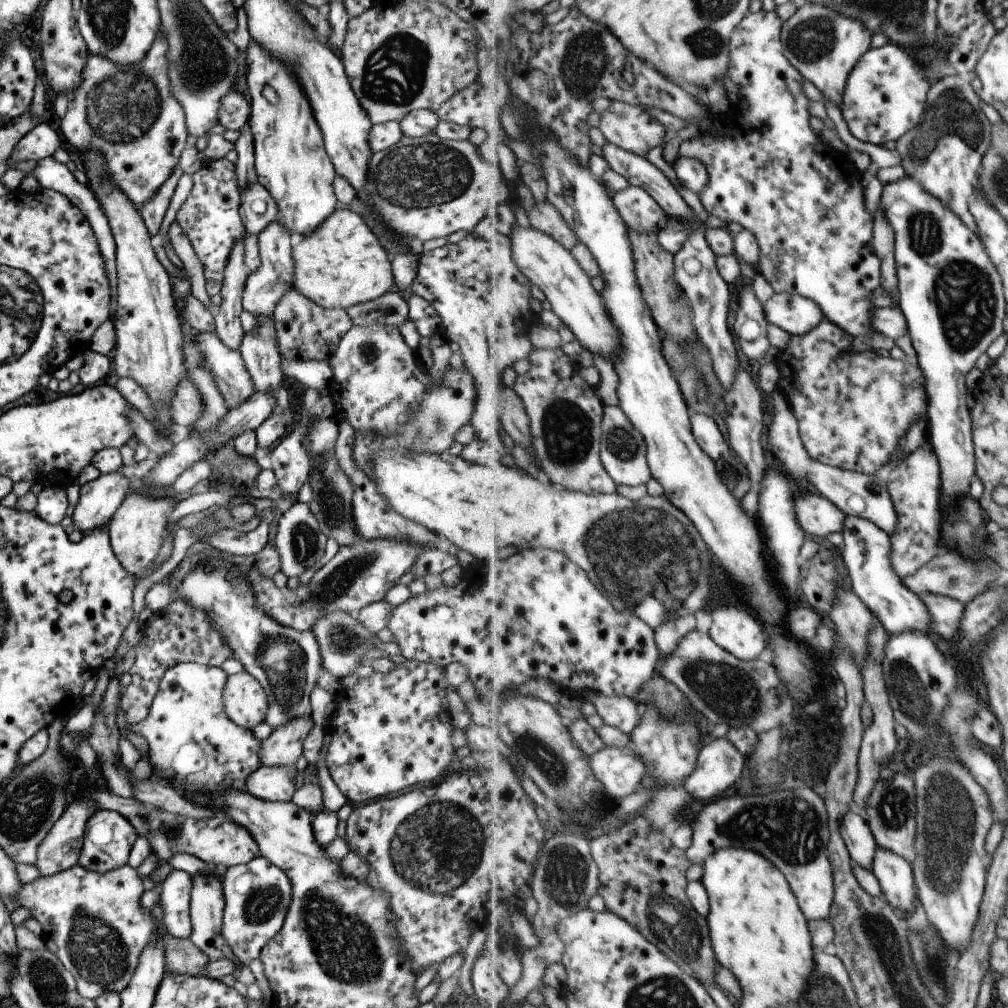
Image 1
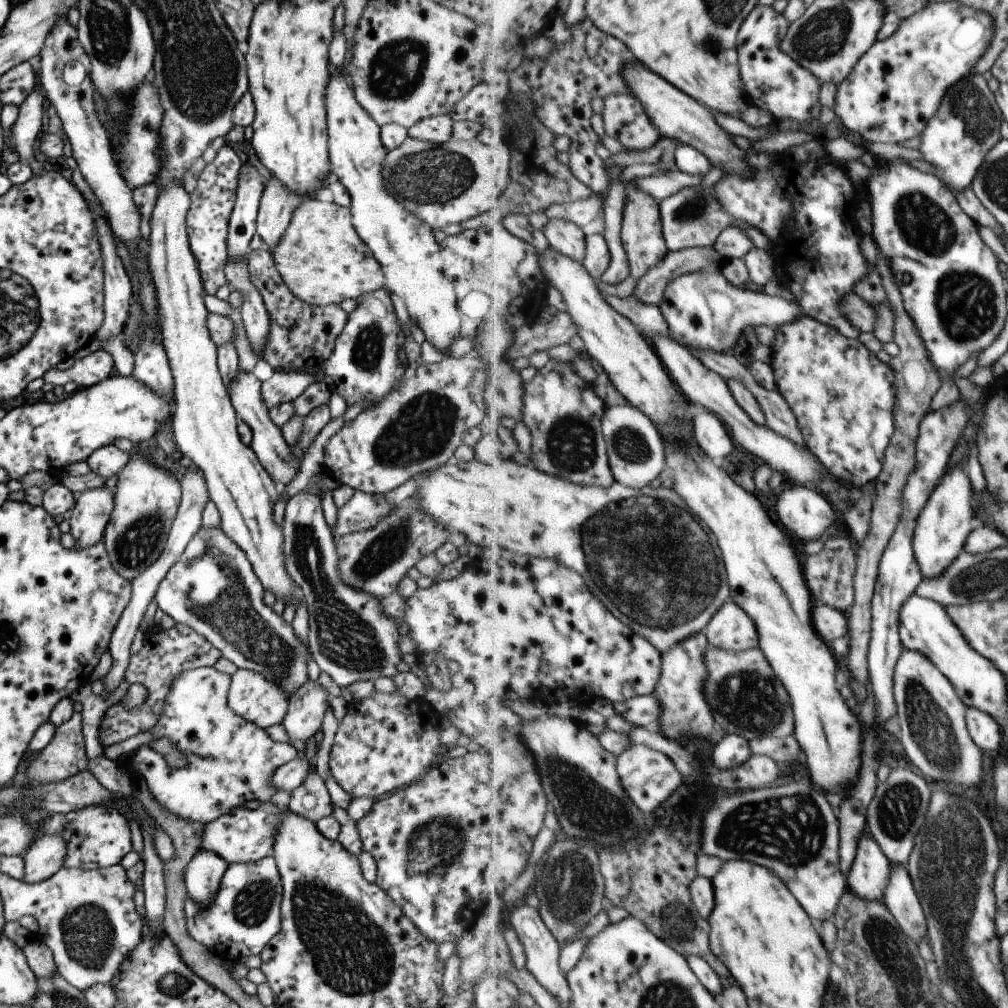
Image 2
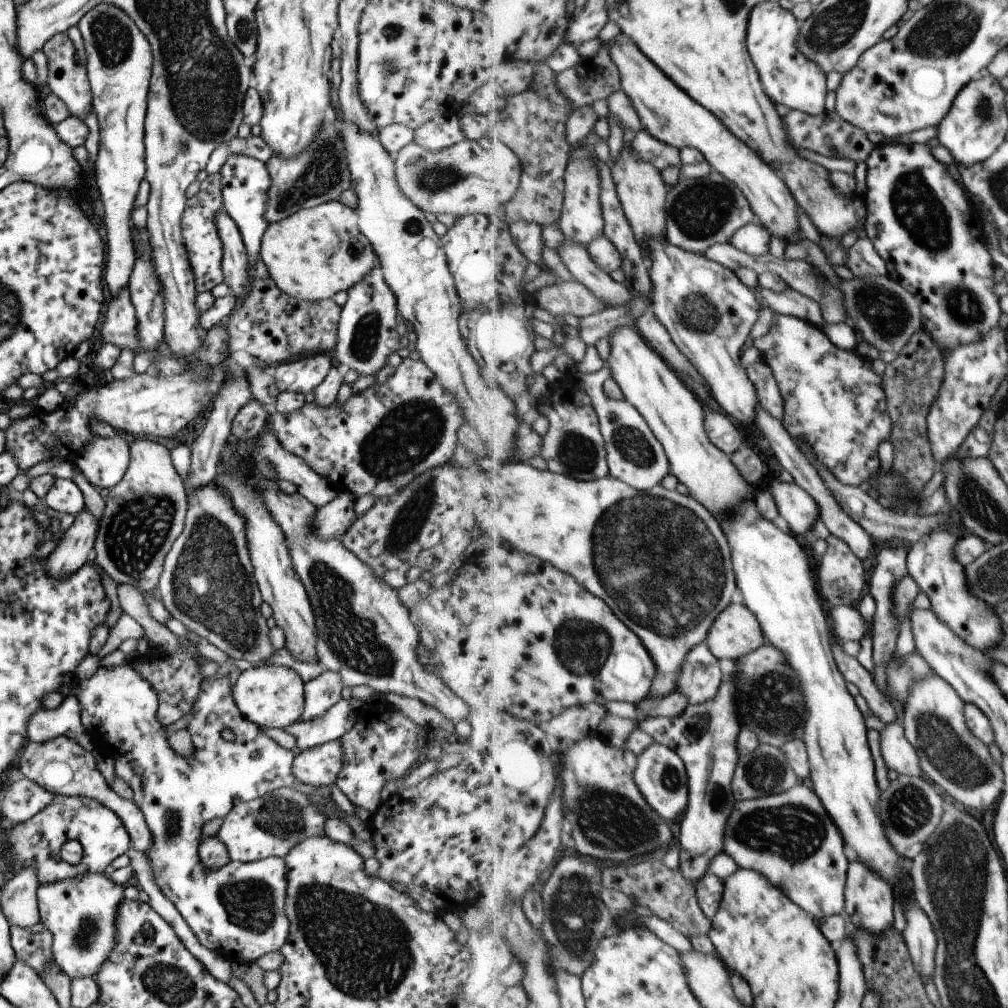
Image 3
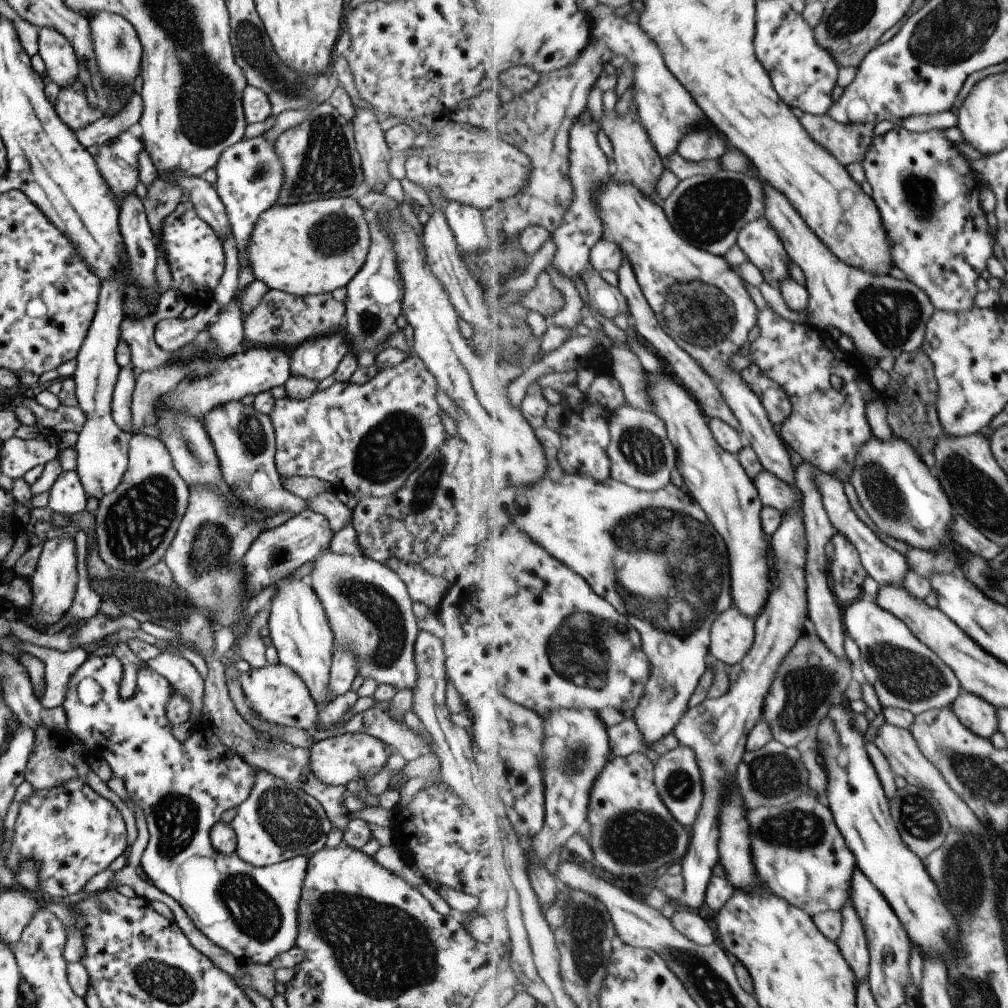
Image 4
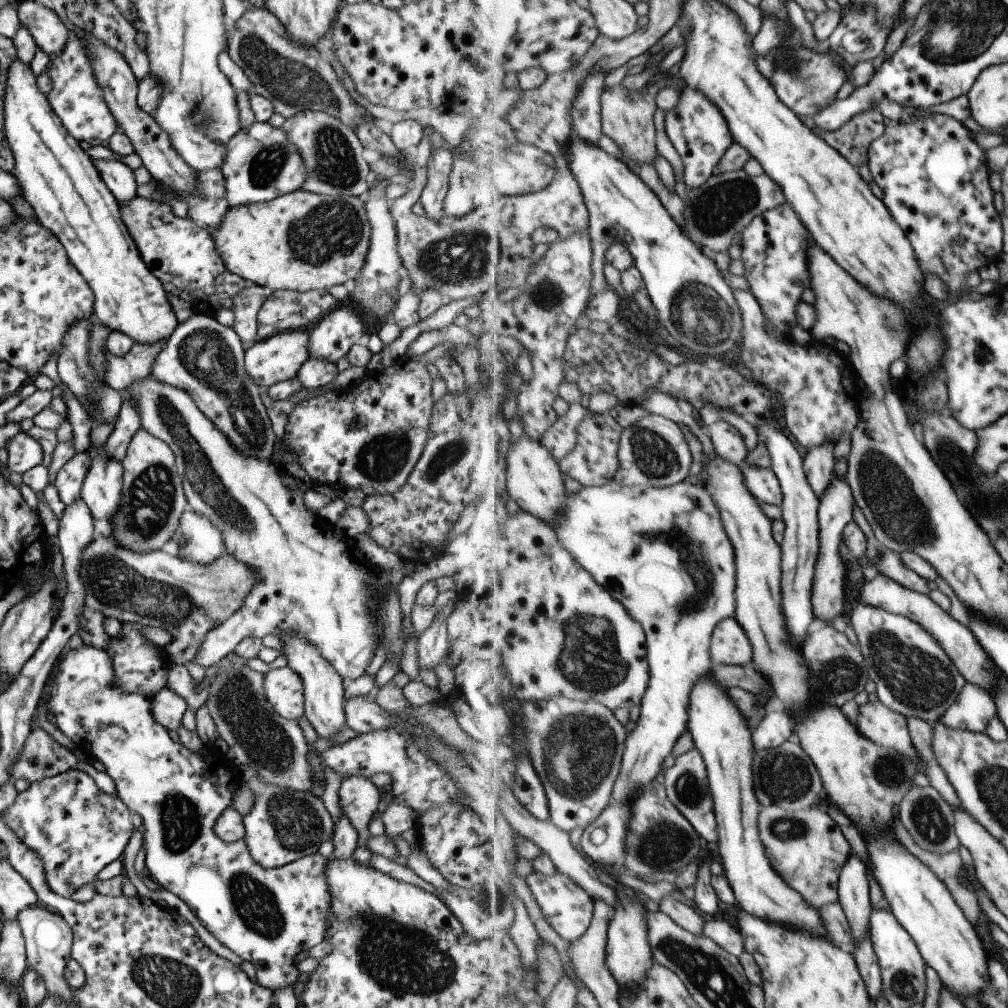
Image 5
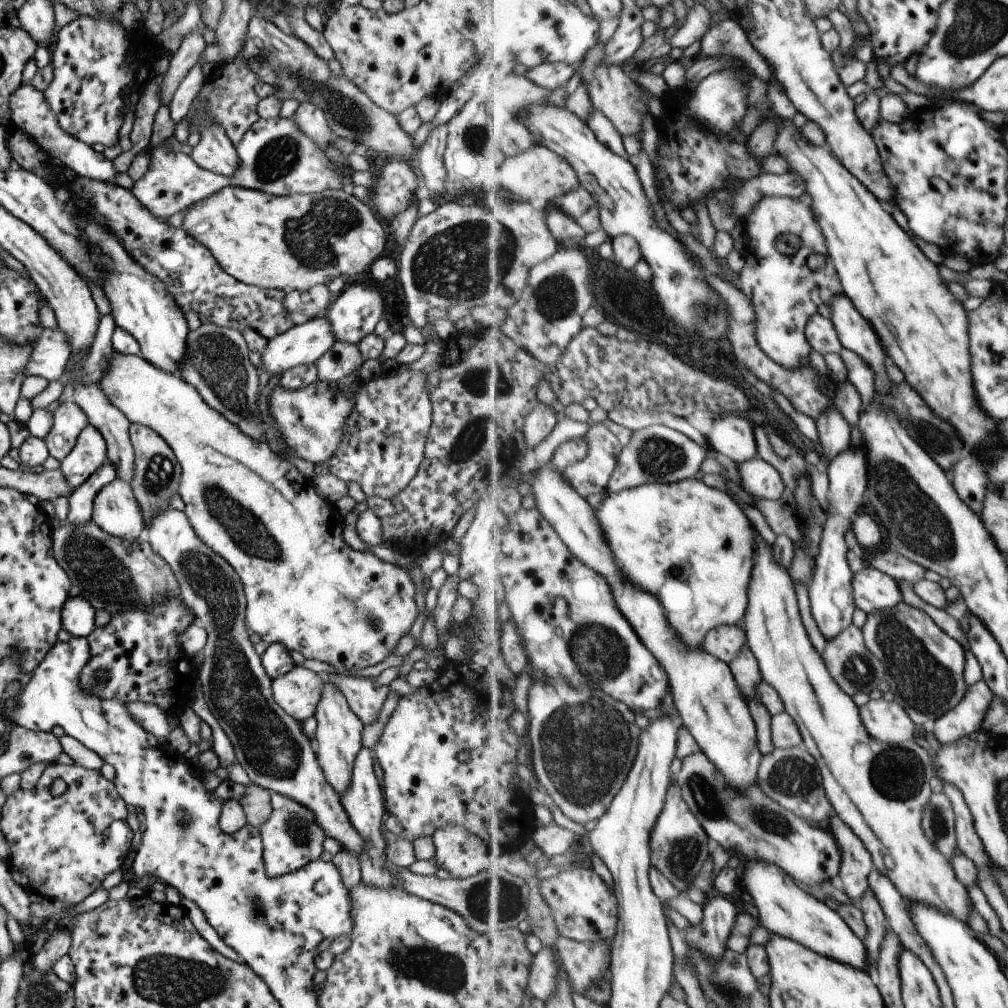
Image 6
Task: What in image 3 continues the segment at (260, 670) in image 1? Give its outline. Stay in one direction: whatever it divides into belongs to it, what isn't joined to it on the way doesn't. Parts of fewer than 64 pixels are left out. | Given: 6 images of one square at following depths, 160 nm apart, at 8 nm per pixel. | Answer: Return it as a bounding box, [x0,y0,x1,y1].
[156,484,275,666]

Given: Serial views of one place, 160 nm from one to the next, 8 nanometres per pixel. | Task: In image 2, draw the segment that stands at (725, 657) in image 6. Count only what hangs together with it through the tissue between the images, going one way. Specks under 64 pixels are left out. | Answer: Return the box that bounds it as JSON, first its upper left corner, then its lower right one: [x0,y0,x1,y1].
[705,602,759,651]

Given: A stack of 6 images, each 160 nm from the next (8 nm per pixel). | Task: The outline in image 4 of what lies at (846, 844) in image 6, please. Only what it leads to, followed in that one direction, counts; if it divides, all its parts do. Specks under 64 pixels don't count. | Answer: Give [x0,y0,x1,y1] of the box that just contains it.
[836,900,870,984]

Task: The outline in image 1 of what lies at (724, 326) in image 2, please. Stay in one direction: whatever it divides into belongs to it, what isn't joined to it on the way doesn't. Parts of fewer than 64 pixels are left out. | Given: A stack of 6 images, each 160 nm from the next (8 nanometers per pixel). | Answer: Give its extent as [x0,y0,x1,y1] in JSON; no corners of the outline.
[763,293,825,336]

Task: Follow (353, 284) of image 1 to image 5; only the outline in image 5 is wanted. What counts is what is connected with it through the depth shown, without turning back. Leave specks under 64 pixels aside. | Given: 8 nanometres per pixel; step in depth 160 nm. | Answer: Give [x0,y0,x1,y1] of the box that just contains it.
[210,189,370,292]

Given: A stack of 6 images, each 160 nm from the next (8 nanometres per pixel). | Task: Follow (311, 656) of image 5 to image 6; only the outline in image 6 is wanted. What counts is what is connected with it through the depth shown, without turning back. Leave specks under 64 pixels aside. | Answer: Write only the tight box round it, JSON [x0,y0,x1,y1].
[313,678,363,796]

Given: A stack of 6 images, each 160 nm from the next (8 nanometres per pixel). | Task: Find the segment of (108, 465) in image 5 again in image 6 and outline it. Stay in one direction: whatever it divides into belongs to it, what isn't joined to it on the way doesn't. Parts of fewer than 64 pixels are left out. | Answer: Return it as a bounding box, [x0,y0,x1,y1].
[91,476,144,540]

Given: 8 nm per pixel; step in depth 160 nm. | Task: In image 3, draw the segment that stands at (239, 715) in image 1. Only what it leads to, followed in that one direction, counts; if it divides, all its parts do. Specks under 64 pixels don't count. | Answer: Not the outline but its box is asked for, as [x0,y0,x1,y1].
[231,666,303,729]

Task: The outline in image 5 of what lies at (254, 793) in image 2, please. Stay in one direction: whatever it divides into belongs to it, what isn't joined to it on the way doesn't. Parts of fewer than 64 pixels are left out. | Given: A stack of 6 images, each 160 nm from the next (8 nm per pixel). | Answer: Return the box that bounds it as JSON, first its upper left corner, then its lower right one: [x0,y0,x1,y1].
[40,643,332,991]

